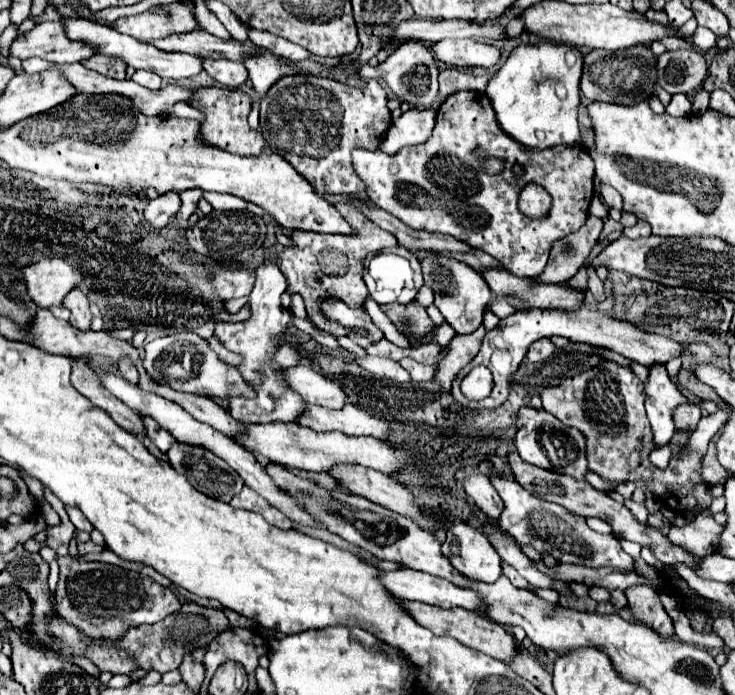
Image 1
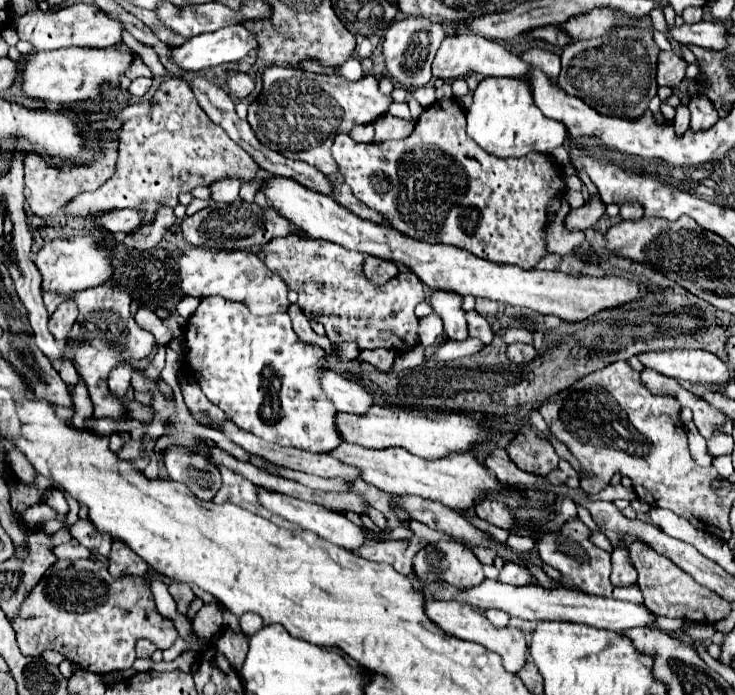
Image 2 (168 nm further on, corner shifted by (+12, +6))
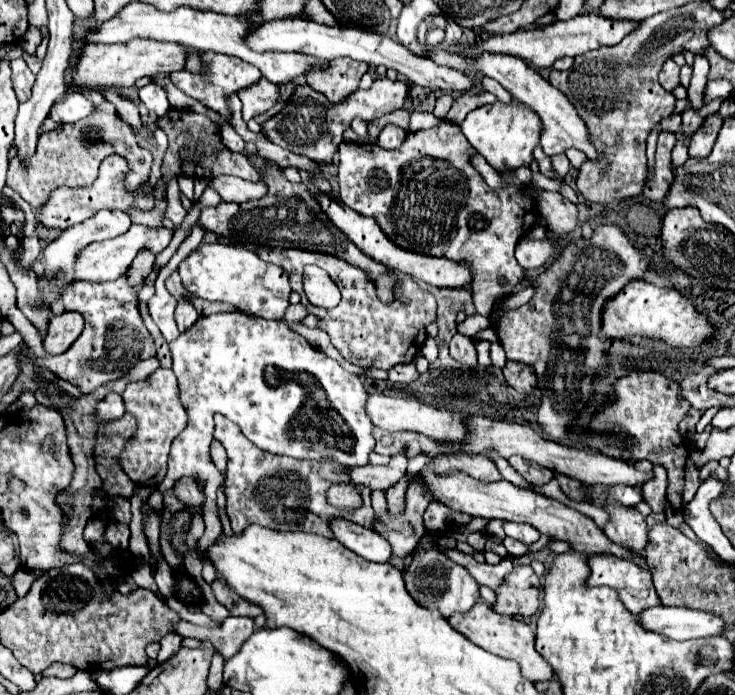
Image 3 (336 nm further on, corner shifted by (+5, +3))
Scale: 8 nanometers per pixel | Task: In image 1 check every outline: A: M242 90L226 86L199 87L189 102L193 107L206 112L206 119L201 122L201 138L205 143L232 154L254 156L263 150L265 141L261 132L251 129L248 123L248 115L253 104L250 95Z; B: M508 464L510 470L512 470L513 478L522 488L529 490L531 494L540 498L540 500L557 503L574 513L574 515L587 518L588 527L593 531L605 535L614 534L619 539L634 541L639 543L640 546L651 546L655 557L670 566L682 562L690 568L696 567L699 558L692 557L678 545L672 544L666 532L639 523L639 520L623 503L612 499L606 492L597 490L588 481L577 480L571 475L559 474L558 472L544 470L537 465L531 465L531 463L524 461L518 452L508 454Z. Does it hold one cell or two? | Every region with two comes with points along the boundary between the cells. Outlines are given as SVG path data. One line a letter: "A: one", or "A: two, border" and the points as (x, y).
A: one
B: two, border (587, 518), (589, 516), (597, 516), (605, 520), (612, 528), (613, 533)

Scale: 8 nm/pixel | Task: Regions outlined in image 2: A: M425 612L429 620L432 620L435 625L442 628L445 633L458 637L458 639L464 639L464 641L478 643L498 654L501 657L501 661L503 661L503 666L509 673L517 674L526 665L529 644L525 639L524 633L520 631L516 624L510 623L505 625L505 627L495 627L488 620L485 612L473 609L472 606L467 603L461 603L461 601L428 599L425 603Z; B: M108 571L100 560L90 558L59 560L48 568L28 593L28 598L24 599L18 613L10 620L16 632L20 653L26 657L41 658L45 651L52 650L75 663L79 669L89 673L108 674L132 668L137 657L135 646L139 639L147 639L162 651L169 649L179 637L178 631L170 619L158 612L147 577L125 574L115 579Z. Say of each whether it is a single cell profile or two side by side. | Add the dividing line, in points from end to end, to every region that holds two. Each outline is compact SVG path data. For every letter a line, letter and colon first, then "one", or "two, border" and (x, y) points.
A: one
B: one

